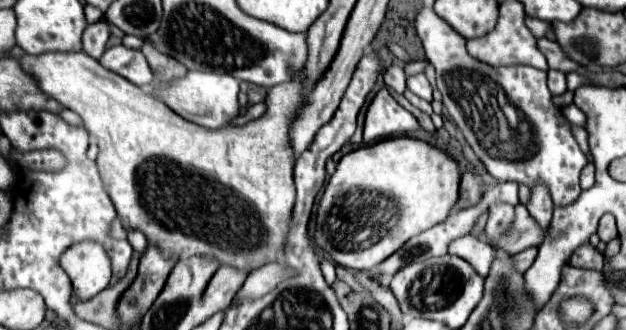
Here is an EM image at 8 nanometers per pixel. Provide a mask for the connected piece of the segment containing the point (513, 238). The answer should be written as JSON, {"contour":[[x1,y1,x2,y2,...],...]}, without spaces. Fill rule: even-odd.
{"contour":[[516,205,516,217,514,217,512,227,504,235,500,235,500,239,494,241,494,247,514,255,528,247,540,245,542,239,544,239,544,231,532,219,528,209,524,205]]}

